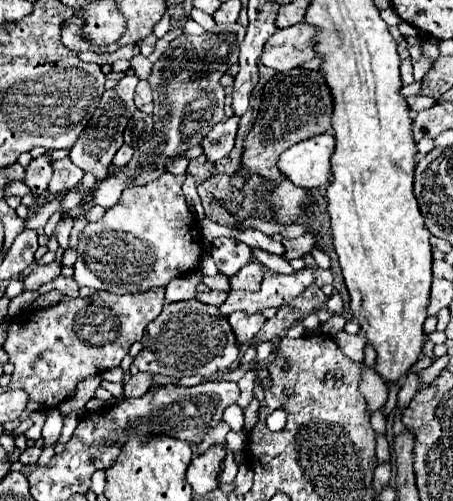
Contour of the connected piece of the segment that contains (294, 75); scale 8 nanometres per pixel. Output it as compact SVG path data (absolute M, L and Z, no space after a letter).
M292 69L288 73L274 75L264 85L258 117L244 141L244 153L242 153L244 169L240 175L232 179L232 185L240 189L242 177L246 177L244 173L256 173L270 181L278 181L282 177L278 169L280 153L284 153L288 147L308 137L328 133L332 129L330 117L332 117L332 93L320 69Z

